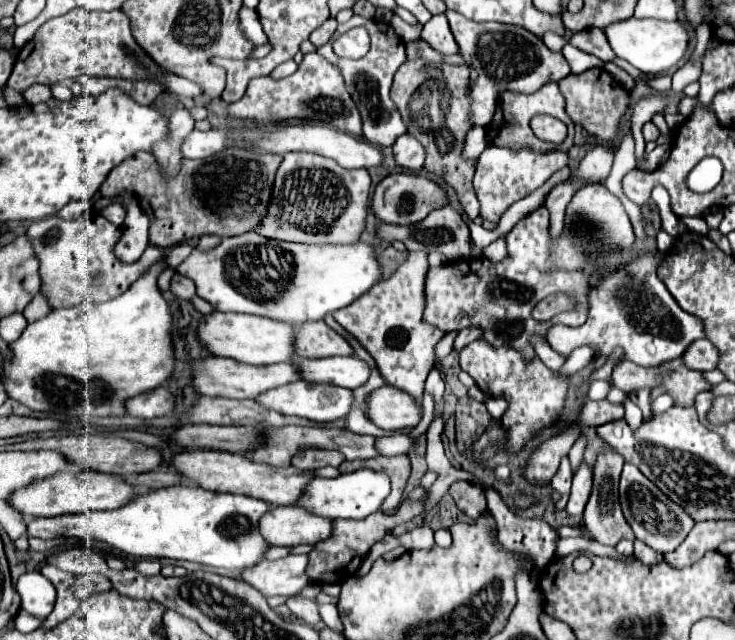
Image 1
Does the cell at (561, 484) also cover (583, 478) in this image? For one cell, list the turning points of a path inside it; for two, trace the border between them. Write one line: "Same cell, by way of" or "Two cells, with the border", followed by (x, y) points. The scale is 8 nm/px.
Two cells, with the border (565, 512), (571, 494), (571, 483), (573, 482), (573, 473)

